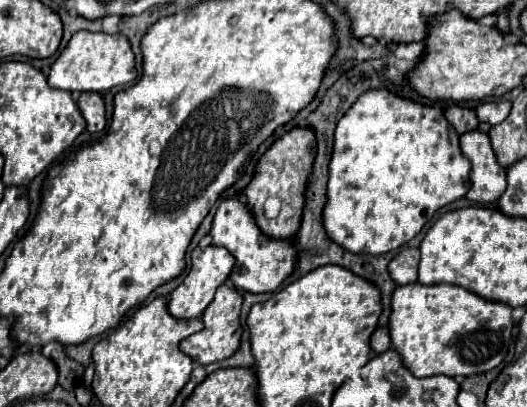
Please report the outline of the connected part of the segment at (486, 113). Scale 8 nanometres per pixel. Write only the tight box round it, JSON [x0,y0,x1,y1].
[475,101,511,125]

